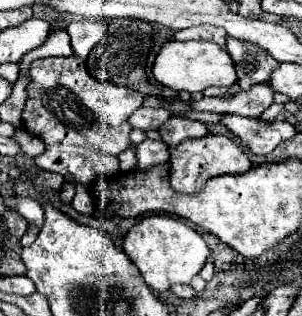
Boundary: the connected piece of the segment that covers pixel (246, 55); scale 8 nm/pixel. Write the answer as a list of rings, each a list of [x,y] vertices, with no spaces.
[[[228,37],[226,39],[226,51],[232,55],[238,71],[238,85],[242,89],[254,87],[258,83],[268,83],[272,71],[280,67],[276,59],[266,55],[260,47],[248,41],[238,41]]]

